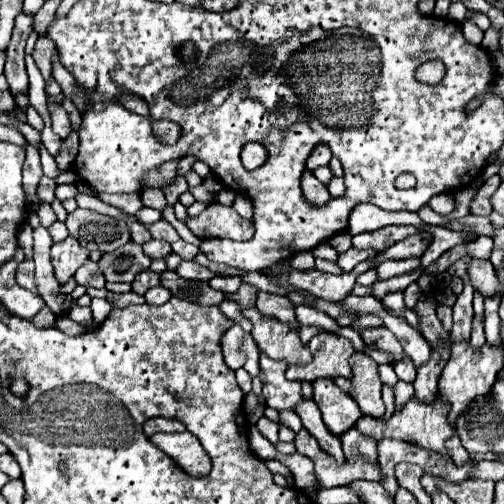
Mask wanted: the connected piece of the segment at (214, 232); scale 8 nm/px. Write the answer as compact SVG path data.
M218 202L210 204L196 218L186 218L186 226L198 238L230 238L230 240L250 240L254 236L254 224L238 216L230 206Z

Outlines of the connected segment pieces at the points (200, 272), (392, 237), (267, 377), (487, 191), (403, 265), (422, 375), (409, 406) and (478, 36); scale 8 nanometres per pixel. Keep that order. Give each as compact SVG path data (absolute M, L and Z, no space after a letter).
M182 262L182 264L178 264L176 272L178 272L178 276L182 276L182 278L202 280L202 282L208 282L208 280L214 276L210 270L206 270L204 266L200 266L200 264L196 264L196 262Z
M386 226L386 228L380 228L380 230L374 230L374 232L362 232L362 234L356 234L352 238L352 244L354 248L376 248L376 250L384 250L384 248L390 248L392 244L412 236L412 234L418 234L418 230L414 226Z
M260 352L260 380L264 380L264 400L266 406L276 410L294 410L302 400L300 382L288 380L284 376L286 368L288 364L282 364L282 360L270 360Z
M494 174L490 176L482 186L480 190L476 192L472 204L470 204L470 214L478 214L478 216L488 216L492 212L492 206L490 206L490 196L492 192L500 186L500 176Z
M406 258L406 260L384 260L378 266L378 280L388 280L392 276L400 276L404 272L412 272L420 264L420 258Z
M442 348L442 352L434 352L430 354L430 360L418 368L418 376L414 380L414 390L416 390L416 398L422 402L430 402L436 396L436 388L438 388L438 378L446 366L450 358L450 348Z
M410 398L400 410L396 410L392 414L390 420L382 420L382 418L372 418L372 416L362 416L356 424L356 428L366 434L372 436L374 440L380 438L396 438L396 440L406 440L410 444L418 444L426 450L438 452L442 456L448 456L448 450L444 446L444 440L448 440L450 436L454 436L454 428L448 422L448 410L442 398L434 398L434 404L418 404L418 400Z
M464 22L464 24L462 24L462 30L464 30L464 36L466 36L468 42L472 42L472 44L480 44L484 32L482 32L474 22Z

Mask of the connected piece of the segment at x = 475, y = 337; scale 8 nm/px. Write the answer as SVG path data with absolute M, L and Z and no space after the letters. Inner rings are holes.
M474 316L470 344L472 344L474 348L480 348L484 342L486 342L486 338L484 338L484 320L482 320L482 318L478 318L478 316Z

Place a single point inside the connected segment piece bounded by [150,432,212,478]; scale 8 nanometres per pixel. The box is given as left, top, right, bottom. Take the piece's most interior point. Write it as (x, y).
(185, 449)

